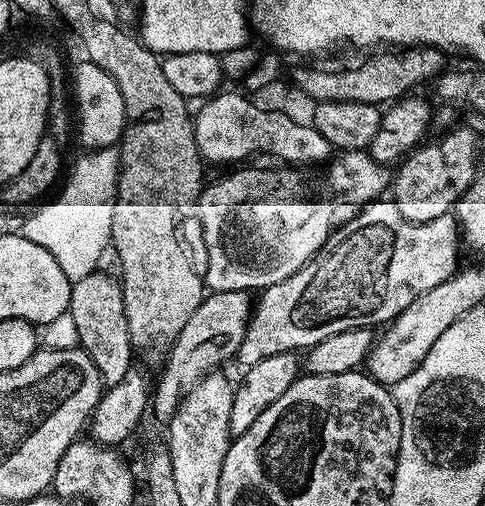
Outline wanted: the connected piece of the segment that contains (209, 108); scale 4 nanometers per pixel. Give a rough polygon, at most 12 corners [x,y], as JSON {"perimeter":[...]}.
{"perimeter":[[241,95],[195,111],[205,163],[273,154],[322,162],[334,147],[315,126]]}

